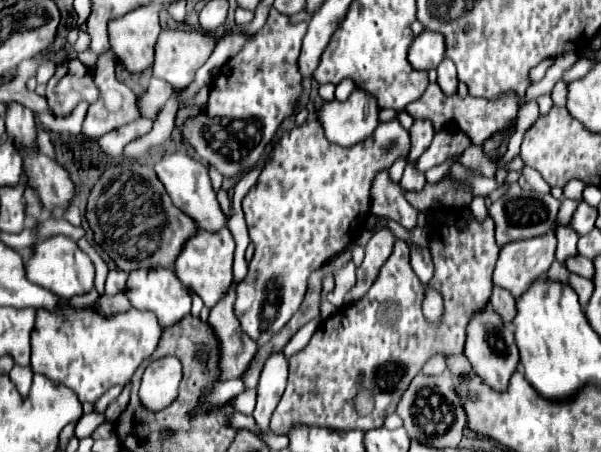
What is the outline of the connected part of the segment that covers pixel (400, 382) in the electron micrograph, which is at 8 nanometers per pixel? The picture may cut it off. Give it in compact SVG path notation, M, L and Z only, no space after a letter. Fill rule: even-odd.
M449 212L445 216L445 224L433 228L433 236L429 251L435 264L435 276L431 280L431 286L443 294L445 300L445 316L441 324L431 324L423 318L421 302L425 294L425 286L419 282L415 272L409 264L409 250L407 244L397 240L391 258L387 264L383 264L375 284L371 290L357 302L351 302L349 306L343 306L335 310L313 334L307 348L299 350L289 358L289 384L287 390L277 404L273 418L271 418L271 432L275 434L287 434L297 424L307 426L325 426L333 430L373 430L383 426L385 418L395 412L403 392L415 378L415 374L423 368L423 364L433 354L461 354L465 348L467 338L467 324L471 318L479 312L483 312L489 306L491 298L491 270L495 268L495 258L499 254L499 246L495 244L495 226L491 218L477 224L473 218L467 226L467 230L457 228L457 216ZM359 390L369 390L375 400L375 408L369 416L359 416L355 410L355 396Z

